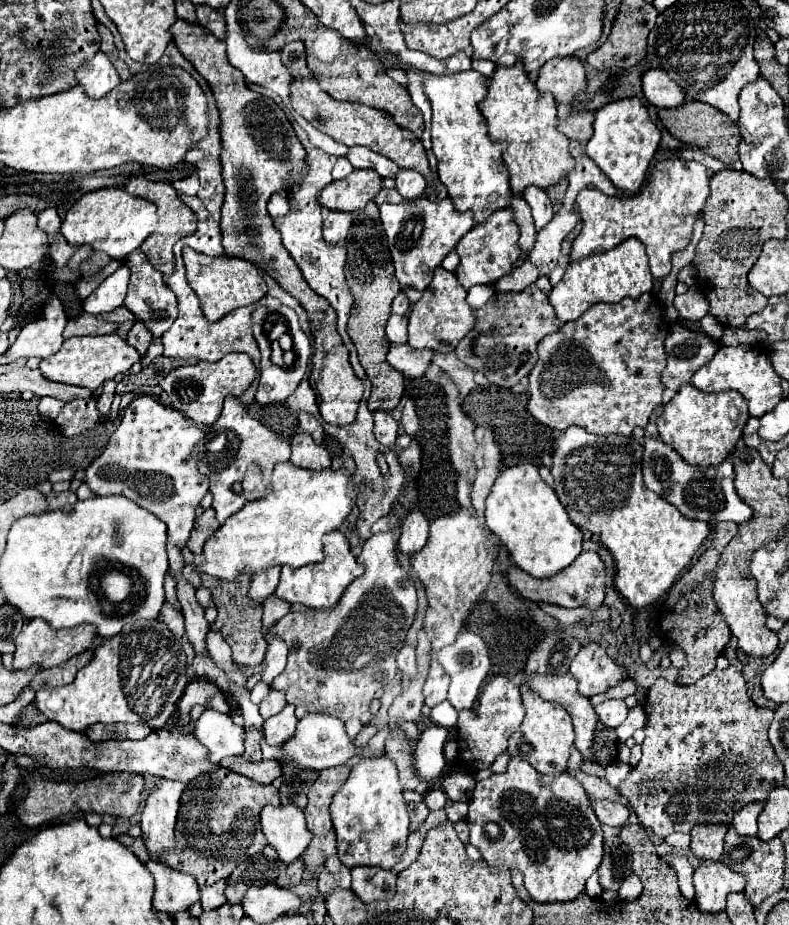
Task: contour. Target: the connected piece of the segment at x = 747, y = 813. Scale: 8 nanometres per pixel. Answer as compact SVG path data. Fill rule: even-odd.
M751 802L747 806L743 806L743 810L739 810L733 816L731 826L741 834L741 836L755 836L757 834L757 816L763 810L763 802Z

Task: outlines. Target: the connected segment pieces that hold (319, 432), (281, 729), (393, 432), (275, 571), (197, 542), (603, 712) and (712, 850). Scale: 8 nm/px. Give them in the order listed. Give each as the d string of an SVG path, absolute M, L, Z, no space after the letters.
M299 412L297 418L299 418L299 424L301 424L301 430L307 432L307 434L311 434L313 440L317 444L321 444L321 440L323 440L323 428L317 422L317 418L313 414L309 414L309 412Z
M287 704L279 714L265 720L263 728L265 728L267 744L273 744L273 746L283 744L283 740L287 740L287 738L291 738L291 734L295 734L295 726L297 726L295 706Z
M375 412L375 430L373 430L375 438L391 448L393 452L399 454L399 446L397 446L397 422L391 418L389 412Z
M271 566L267 570L253 574L253 580L249 586L249 598L255 602L261 602L267 596L271 596L279 582L279 572L281 572L281 566Z
M207 508L207 510L197 518L197 522L195 522L193 530L191 530L191 538L189 538L189 542L187 542L187 548L189 548L195 556L199 556L199 554L203 552L203 546L205 546L207 538L209 538L219 526L221 526L221 524L217 522L215 512L213 512L211 508Z
M605 700L603 704L595 706L599 720L607 726L607 728L617 728L625 722L629 708L623 700Z
M699 824L691 830L691 850L699 860L719 860L727 824Z

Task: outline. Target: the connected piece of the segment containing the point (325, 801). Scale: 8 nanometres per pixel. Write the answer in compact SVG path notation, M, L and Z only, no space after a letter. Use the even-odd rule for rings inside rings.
M343 764L331 770L319 772L319 778L315 784L309 788L309 804L305 806L305 816L307 816L307 826L313 832L313 840L309 848L303 852L303 862L309 872L317 872L321 864L325 862L327 856L337 852L337 836L333 830L329 806L333 794L341 788L341 784L347 780L351 766Z

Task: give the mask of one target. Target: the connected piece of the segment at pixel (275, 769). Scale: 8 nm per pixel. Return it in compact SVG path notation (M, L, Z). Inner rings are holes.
M229 756L219 762L223 768L247 776L261 784L271 784L275 778L281 776L281 764L277 760L261 760L261 762L247 762L243 756Z

